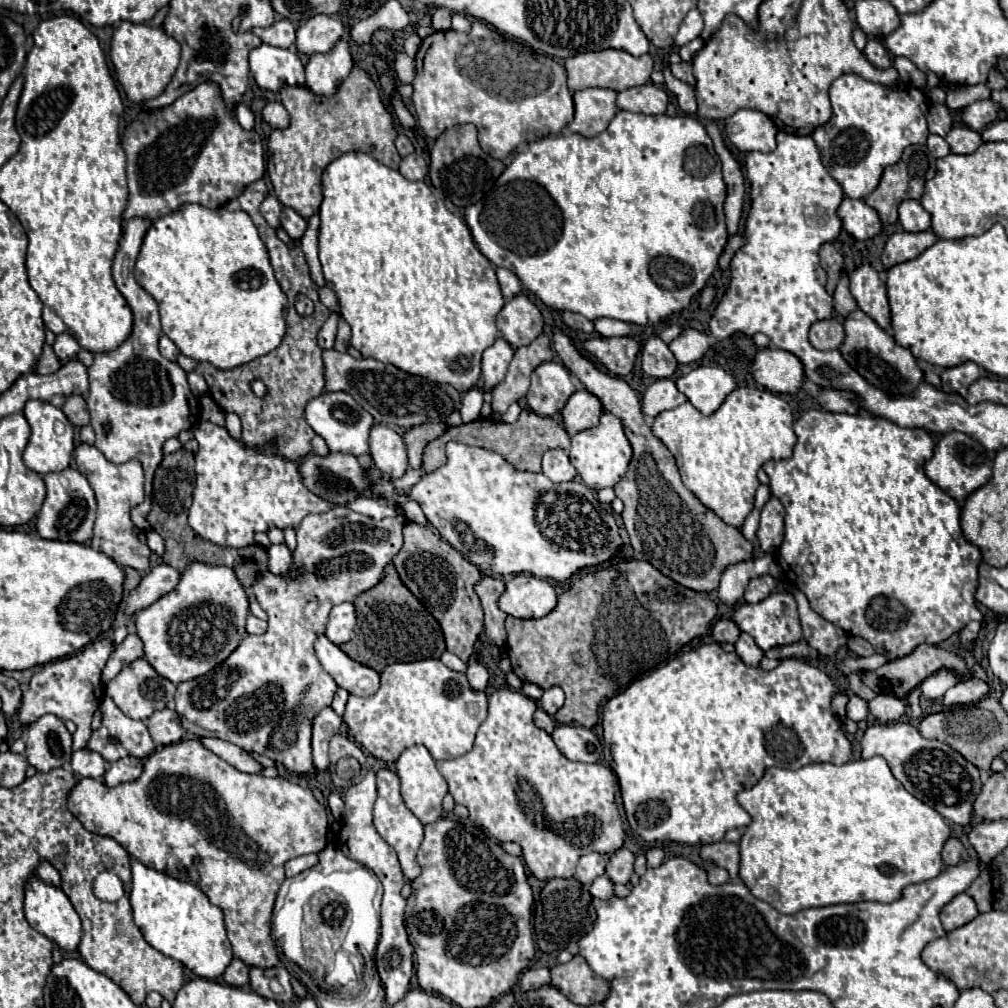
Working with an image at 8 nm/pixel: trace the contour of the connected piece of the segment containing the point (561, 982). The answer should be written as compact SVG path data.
M580 955L566 965L552 967L550 975L552 987L564 993L572 1003L574 999L606 999L610 993L610 983L606 979L594 979L594 971Z

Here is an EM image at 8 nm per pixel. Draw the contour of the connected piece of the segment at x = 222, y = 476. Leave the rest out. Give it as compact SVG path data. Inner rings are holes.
M202 421L194 427L198 439L198 453L196 453L196 487L194 487L194 501L190 507L188 523L190 527L208 541L226 547L246 547L254 543L256 531L268 531L270 527L298 527L298 523L310 513L324 513L332 509L332 503L318 499L314 493L306 491L302 479L298 475L298 461L282 459L274 447L270 449L250 449L242 441L234 441L224 427L218 427L210 421Z

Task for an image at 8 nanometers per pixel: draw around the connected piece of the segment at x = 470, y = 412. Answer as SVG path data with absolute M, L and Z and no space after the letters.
M470 389L464 395L464 405L460 407L460 417L464 423L470 423L474 419L480 417L480 407L482 407L484 399L482 399L482 391L480 389Z

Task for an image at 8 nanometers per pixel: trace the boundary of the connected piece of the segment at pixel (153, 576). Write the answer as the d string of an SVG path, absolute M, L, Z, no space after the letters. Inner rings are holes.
M162 563L162 565L154 567L148 575L142 577L138 587L134 591L130 591L130 595L126 597L124 613L134 615L136 611L142 611L148 605L152 605L162 595L170 593L178 583L178 575L180 573L176 569L172 569L170 565Z

